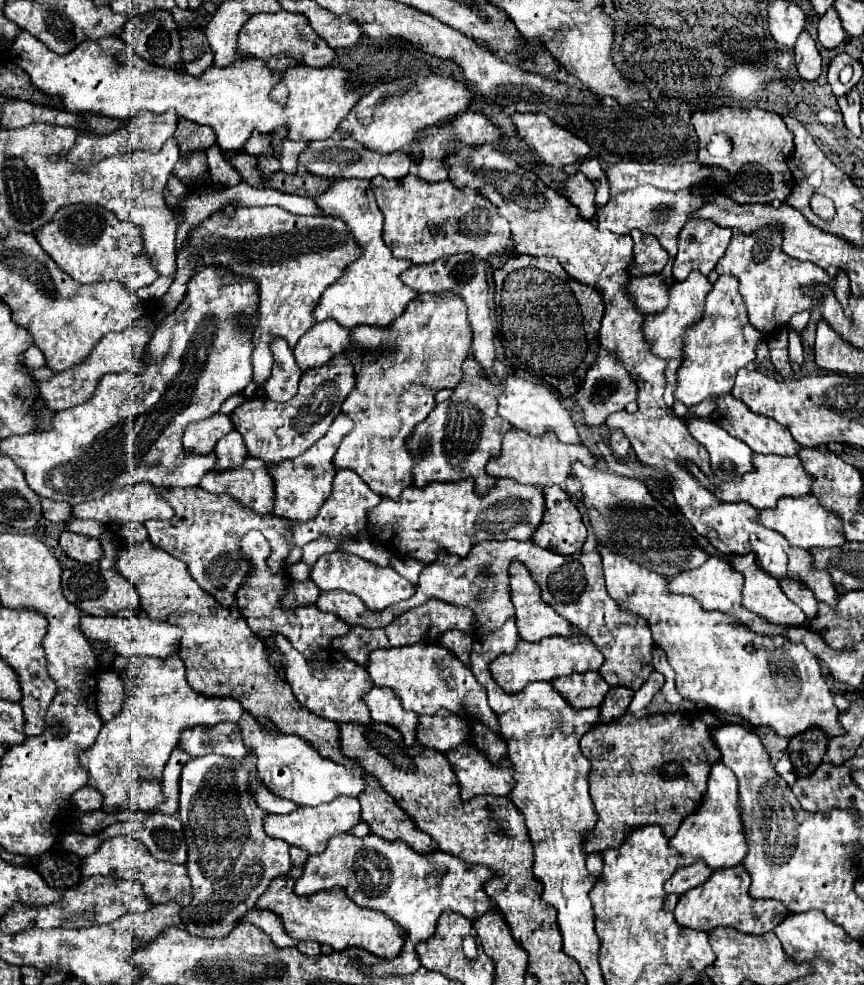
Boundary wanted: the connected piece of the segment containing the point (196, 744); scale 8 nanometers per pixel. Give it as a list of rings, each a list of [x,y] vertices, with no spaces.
[[[216,723],[216,725],[194,725],[180,733],[182,751],[192,759],[208,753],[230,757],[242,763],[248,757],[248,749],[240,739],[240,729],[236,723]]]

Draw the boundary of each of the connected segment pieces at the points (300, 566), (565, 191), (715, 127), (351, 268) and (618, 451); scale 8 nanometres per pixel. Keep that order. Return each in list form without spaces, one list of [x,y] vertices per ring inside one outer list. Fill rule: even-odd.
[[[302,561],[288,565],[288,577],[290,577],[292,581],[304,581],[304,579],[308,579],[308,577],[310,577],[310,571],[312,571],[312,567],[308,567],[308,565],[302,563]]]
[[[580,171],[566,177],[566,181],[562,183],[562,195],[578,209],[578,215],[584,217],[586,221],[592,221],[596,217],[596,211],[598,211],[598,205],[594,199],[596,187]]]
[[[718,107],[716,111],[704,113],[704,111],[694,111],[692,115],[692,125],[698,135],[698,159],[700,163],[710,163],[710,165],[720,165],[730,171],[732,175],[732,191],[728,187],[718,187],[718,191],[726,191],[732,199],[738,203],[772,203],[772,201],[784,201],[788,197],[788,183],[790,183],[790,173],[788,173],[788,157],[792,151],[792,133],[786,129],[782,117],[774,111],[764,111],[764,109],[732,109],[732,107]],[[724,131],[730,141],[734,143],[734,151],[726,159],[716,159],[708,153],[706,143],[712,133]]]
[[[336,179],[322,195],[314,197],[314,201],[324,217],[342,219],[350,227],[350,233],[362,251],[360,259],[352,261],[344,269],[342,277],[322,293],[314,309],[316,321],[336,319],[346,329],[352,329],[356,325],[378,325],[378,327],[390,325],[398,315],[402,315],[404,307],[416,297],[416,293],[410,291],[410,287],[406,287],[400,281],[400,273],[408,269],[412,263],[408,263],[406,259],[396,259],[384,245],[382,241],[384,217],[376,205],[370,181]]]
[[[608,429],[608,443],[610,443],[610,447],[612,447],[612,451],[614,451],[614,455],[618,457],[618,459],[624,459],[626,455],[628,455],[628,449],[630,449],[630,443],[628,443],[628,439],[624,437],[624,433],[622,431],[614,431],[614,429]]]

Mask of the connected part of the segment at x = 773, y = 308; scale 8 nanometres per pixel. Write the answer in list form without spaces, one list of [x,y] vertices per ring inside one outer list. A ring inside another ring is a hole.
[[[764,227],[756,235],[734,233],[724,257],[716,265],[718,275],[734,275],[740,281],[740,295],[748,309],[748,321],[762,335],[772,335],[776,327],[788,323],[794,313],[804,309],[814,309],[818,303],[814,297],[806,297],[800,287],[812,283],[832,283],[828,273],[814,263],[798,261],[780,249],[780,231],[776,227]],[[756,241],[756,245],[752,243]]]

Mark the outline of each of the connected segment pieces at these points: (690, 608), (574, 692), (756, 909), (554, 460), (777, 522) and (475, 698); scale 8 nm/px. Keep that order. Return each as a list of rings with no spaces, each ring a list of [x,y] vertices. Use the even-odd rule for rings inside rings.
[[[600,547],[604,577],[608,595],[620,605],[622,611],[630,615],[638,615],[648,621],[652,629],[654,643],[666,653],[668,663],[676,671],[676,689],[684,699],[694,703],[704,703],[714,711],[740,715],[752,727],[772,727],[780,737],[794,737],[804,733],[810,727],[818,727],[824,731],[828,739],[844,735],[844,729],[838,721],[838,707],[834,705],[834,697],[824,681],[820,661],[806,651],[802,643],[788,643],[780,637],[760,637],[744,631],[744,627],[736,627],[736,623],[728,623],[724,615],[704,613],[694,599],[672,595],[668,587],[664,587],[664,577],[656,575],[650,569],[644,569],[630,559],[616,555],[608,549]]]
[[[598,671],[562,675],[558,679],[552,679],[550,683],[576,711],[598,707],[610,689],[610,685],[600,677]]]
[[[742,865],[728,867],[724,871],[714,871],[706,883],[680,895],[674,907],[676,923],[680,923],[682,927],[702,929],[702,931],[712,931],[716,927],[732,927],[742,933],[756,933],[756,935],[770,933],[788,915],[788,911],[786,907],[782,907],[782,903],[776,903],[772,899],[764,899],[764,901],[752,899],[748,895],[748,887],[750,887],[750,877],[748,873],[744,873]]]
[[[512,429],[504,435],[502,441],[502,455],[492,459],[488,463],[488,475],[492,477],[508,477],[508,479],[516,479],[518,483],[526,483],[526,485],[538,485],[538,487],[550,487],[550,485],[562,485],[564,479],[568,477],[568,467],[572,461],[580,461],[588,467],[596,465],[596,455],[586,447],[586,445],[574,445],[574,443],[562,443],[558,441],[556,435],[552,435],[550,431],[544,433],[544,437],[532,437],[522,429]]]
[[[812,495],[780,499],[774,509],[762,509],[758,513],[758,521],[764,527],[774,529],[780,535],[784,535],[788,539],[790,547],[810,549],[810,547],[836,547],[836,545],[844,543],[844,537],[840,531],[840,521],[836,521],[830,511],[820,507],[816,503],[816,497],[812,497]]]
[[[414,643],[396,649],[376,649],[368,657],[366,671],[376,687],[388,687],[400,699],[402,707],[418,715],[434,715],[438,709],[448,709],[460,717],[472,717],[496,731],[496,715],[486,703],[486,689],[476,683],[476,677],[448,649],[436,643]]]

